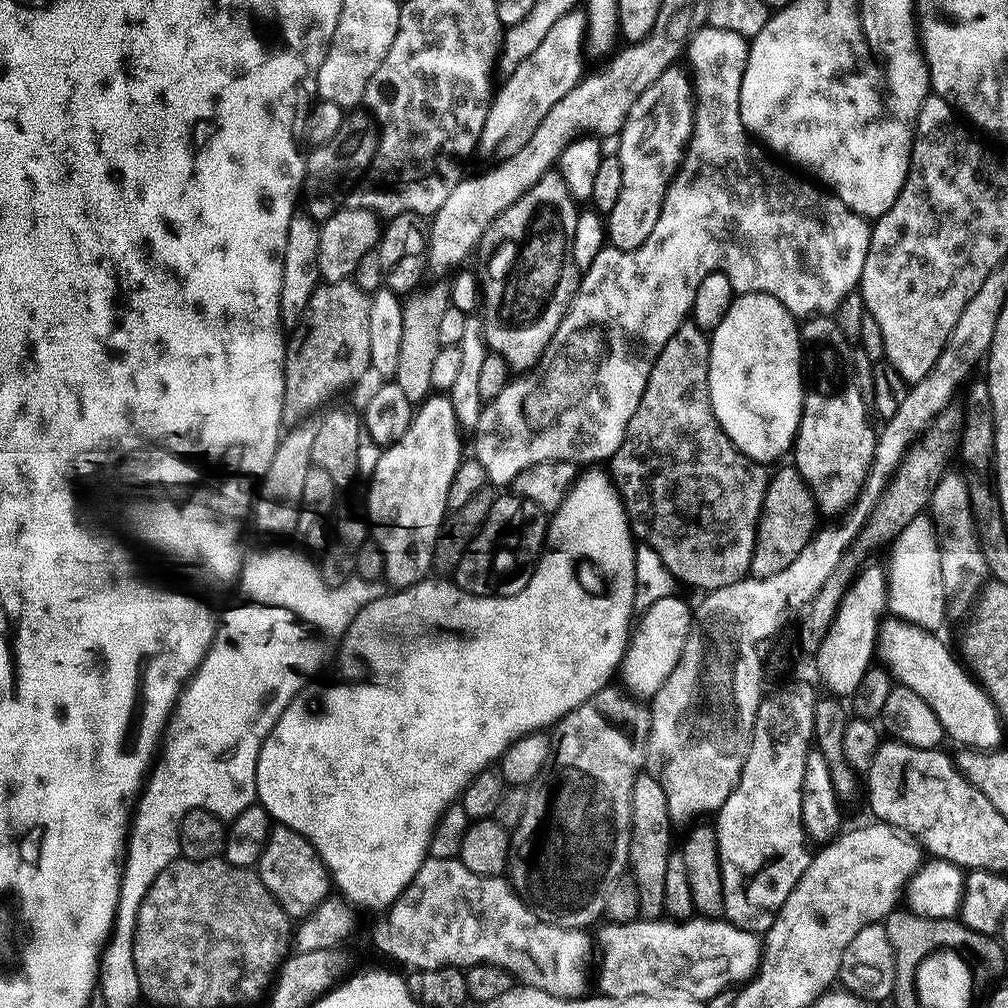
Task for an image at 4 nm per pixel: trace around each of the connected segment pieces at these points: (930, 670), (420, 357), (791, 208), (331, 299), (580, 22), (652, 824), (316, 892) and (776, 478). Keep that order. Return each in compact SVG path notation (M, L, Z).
M895 618L888 619L881 623L880 634L876 640L876 656L879 663L884 665L903 687L914 690L914 694L918 694L922 702L926 702L926 706L934 710L934 714L938 714L938 722L942 722L944 735L949 741L964 744L960 746L977 752L992 752L999 749L1003 745L1000 743L1004 740L1004 728L1000 725L1002 717L996 711L996 705L992 703L987 692L978 686L977 681L969 675L958 660L956 662L952 658L947 646L938 637L922 632L915 623L907 623L905 620Z
M432 288L429 292L412 294L403 301L402 314L402 347L398 353L398 366L394 373L394 382L402 386L402 394L414 406L419 406L428 399L433 391L430 377L434 366L434 357L438 355L441 342L438 338L438 329L442 326L442 314L450 306L450 296L447 291Z
M711 26L700 28L689 39L686 52L688 59L690 58L692 62L690 70L694 75L696 121L692 124L692 139L688 142L684 161L680 163L680 169L676 172L675 179L668 185L668 192L664 195L662 210L658 214L658 222L654 222L654 230L650 230L650 238L646 238L646 242L642 242L642 246L638 246L629 252L623 252L611 246L606 246L600 251L598 258L594 258L592 265L579 277L572 304L562 318L554 338L548 343L548 349L541 356L539 364L535 364L527 372L509 379L508 385L502 390L502 394L498 394L498 398L485 403L480 415L480 421L476 423L474 429L474 435L476 435L474 459L479 462L482 470L488 475L489 485L511 485L522 474L522 470L551 460L571 460L573 462L581 462L580 460L611 461L626 434L626 426L630 422L630 418L634 418L634 414L638 410L642 390L646 390L650 370L654 366L662 346L666 346L666 342L670 342L670 334L674 334L674 330L678 330L678 326L685 323L686 317L692 311L694 294L698 294L698 282L702 282L702 278L706 278L706 274L724 272L726 278L730 278L733 293L764 292L767 296L778 298L778 302L782 302L782 306L786 306L786 310L797 318L835 313L842 300L851 292L857 291L862 278L862 266L866 262L868 243L872 237L869 221L858 215L857 212L849 210L848 206L840 201L840 197L831 191L825 190L815 183L812 183L813 185L807 184L806 181L791 176L786 169L779 168L771 160L773 157L763 147L757 146L750 139L750 133L744 127L742 114L740 113L740 91L742 90L742 78L748 61L749 47L749 41L745 37L728 30L718 30Z
M343 280L337 284L321 283L310 298L304 317L296 325L286 344L284 354L284 405L282 421L295 426L307 421L315 408L320 408L335 392L352 384L364 371L369 371L370 358L370 296L355 282Z
M573 10L562 14L554 26L550 26L546 38L525 60L519 61L516 68L508 76L508 81L495 93L488 106L488 117L480 135L478 145L479 155L511 154L518 151L526 142L530 142L530 134L538 130L538 124L556 102L566 98L570 90L585 75L584 48L586 52L586 37L590 32L589 13Z
M652 774L637 776L632 788L632 841L628 851L628 863L640 894L640 916L645 920L659 920L665 915L666 862L674 850L672 827L674 821L659 780Z
M276 824L268 835L268 841L260 855L258 871L266 890L270 890L278 906L282 906L289 918L307 916L330 895L330 877L322 858L305 836L290 830L284 824Z
M795 466L780 468L771 473L768 489L764 495L764 508L756 525L756 545L752 551L751 575L757 580L765 580L790 566L806 542L810 542L818 531L818 505L812 490Z

